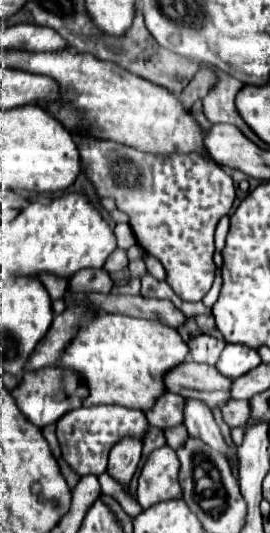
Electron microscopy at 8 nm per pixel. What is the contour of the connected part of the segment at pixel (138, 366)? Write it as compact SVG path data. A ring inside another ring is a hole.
M95 314L83 320L83 326L77 338L65 348L61 356L61 366L77 370L79 376L83 376L83 380L87 382L89 396L83 402L85 406L117 404L117 406L147 412L167 392L163 376L169 372L169 368L183 364L187 354L189 354L189 348L175 328L169 328L161 322L141 320L141 318L121 316L121 314Z

